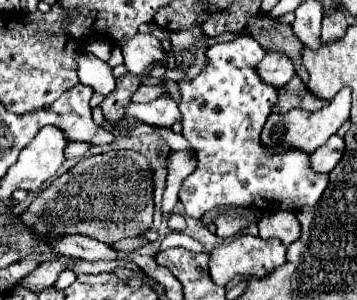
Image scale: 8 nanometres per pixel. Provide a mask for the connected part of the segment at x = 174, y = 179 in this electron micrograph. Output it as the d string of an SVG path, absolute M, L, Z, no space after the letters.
M174 151L168 159L168 179L166 179L166 191L164 191L164 201L162 201L162 211L170 213L178 203L178 191L182 181L196 169L196 155L190 155L186 151L178 153Z

